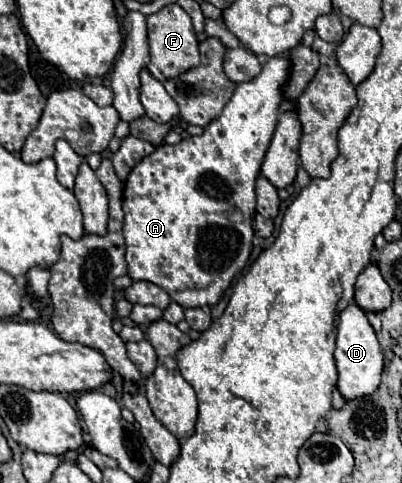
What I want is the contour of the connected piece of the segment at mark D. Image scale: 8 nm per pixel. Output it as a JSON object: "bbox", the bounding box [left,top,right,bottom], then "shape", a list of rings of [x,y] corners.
{"bbox":[335,303,383,399],"shape":[[[351,303],[339,313],[337,323],[337,339],[335,339],[335,367],[339,371],[337,389],[341,395],[349,399],[357,399],[369,393],[375,393],[381,383],[381,371],[383,371],[383,353],[377,341],[377,335],[367,319],[367,313],[357,305]]]}

